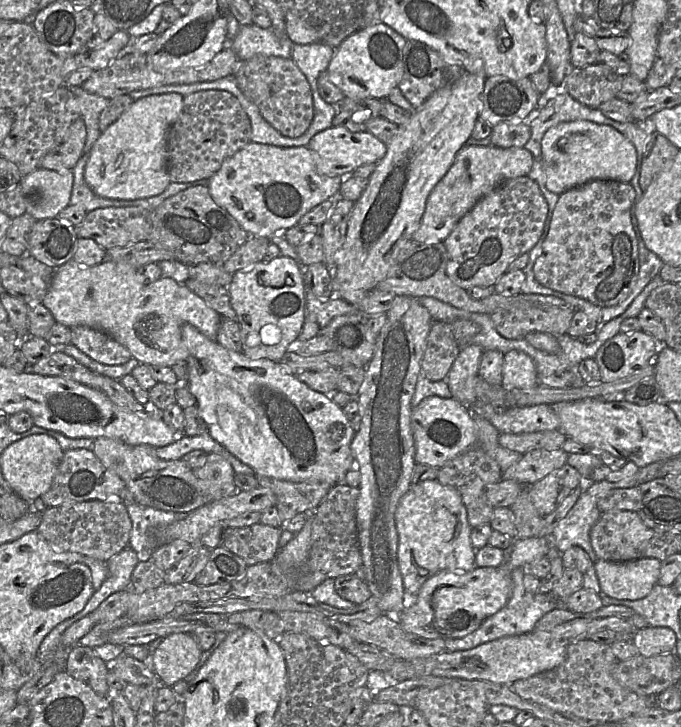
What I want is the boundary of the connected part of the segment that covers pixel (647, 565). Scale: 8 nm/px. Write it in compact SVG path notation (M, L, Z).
M641 558L628 562L597 560L594 568L601 591L621 600L638 600L647 596L658 583L661 562Z

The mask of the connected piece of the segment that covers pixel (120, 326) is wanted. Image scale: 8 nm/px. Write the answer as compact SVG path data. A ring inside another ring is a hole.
M71 259L56 268L42 304L51 311L56 322L69 328L84 325L103 331L126 347L139 363L167 367L186 362L189 356L189 350L181 336L181 327L184 324L190 324L209 339L216 340L222 319L184 284L165 276L149 283L137 268L124 262L107 259L92 267L81 266Z

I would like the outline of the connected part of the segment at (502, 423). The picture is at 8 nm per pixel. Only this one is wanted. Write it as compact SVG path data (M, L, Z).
M538 404L496 412L488 421L502 434L558 430L559 420L552 405Z

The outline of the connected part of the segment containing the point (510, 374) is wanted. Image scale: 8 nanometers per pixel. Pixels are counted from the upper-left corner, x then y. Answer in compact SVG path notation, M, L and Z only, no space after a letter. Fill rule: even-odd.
M511 350L503 355L502 386L506 390L528 389L539 385L534 361L526 353Z

